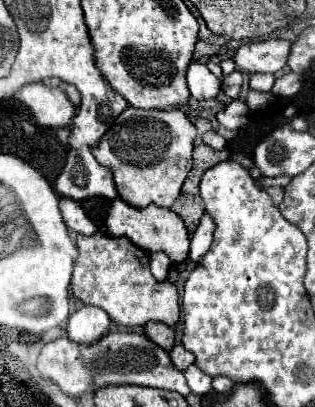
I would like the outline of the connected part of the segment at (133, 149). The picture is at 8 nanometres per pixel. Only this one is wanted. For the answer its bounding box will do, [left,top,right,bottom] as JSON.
[94,106,196,208]

